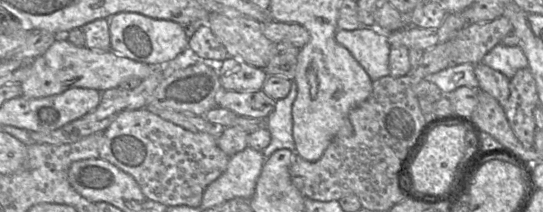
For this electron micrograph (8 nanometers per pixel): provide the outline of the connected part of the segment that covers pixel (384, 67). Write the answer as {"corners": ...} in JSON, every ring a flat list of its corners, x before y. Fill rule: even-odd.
{"corners":[[361,26,353,31,337,30,336,41,351,53,374,82,390,74,391,46,387,35]]}

